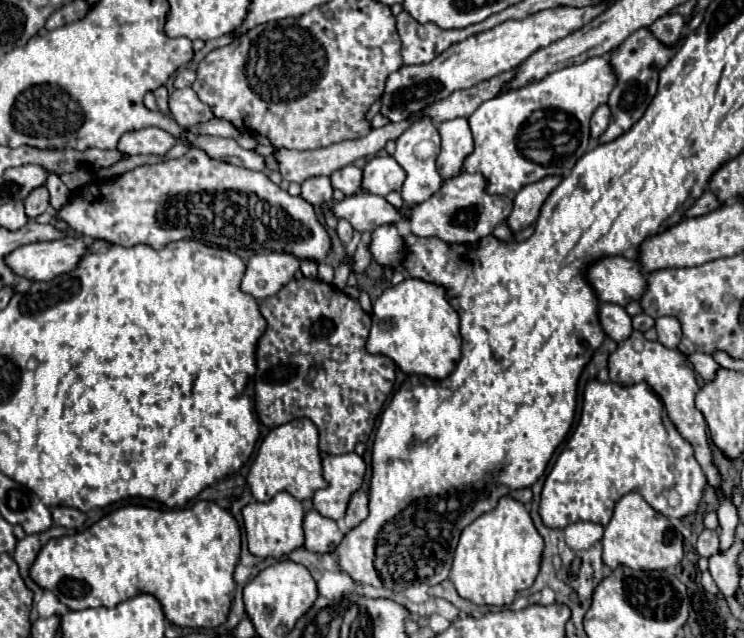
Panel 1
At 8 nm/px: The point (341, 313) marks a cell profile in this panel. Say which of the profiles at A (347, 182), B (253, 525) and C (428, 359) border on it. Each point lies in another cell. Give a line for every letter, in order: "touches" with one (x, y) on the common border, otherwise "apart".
A: apart
B: apart
C: touches (378, 354)

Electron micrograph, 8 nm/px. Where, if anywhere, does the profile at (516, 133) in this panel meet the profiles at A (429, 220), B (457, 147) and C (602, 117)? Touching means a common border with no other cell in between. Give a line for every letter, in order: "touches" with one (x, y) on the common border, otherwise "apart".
A: touches (486, 183)
B: touches (473, 144)
C: touches (590, 119)

